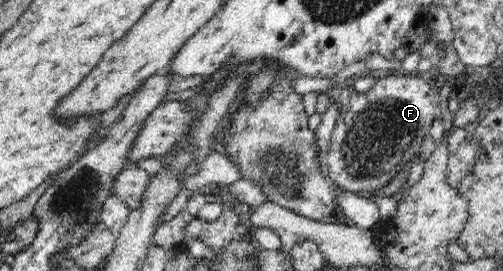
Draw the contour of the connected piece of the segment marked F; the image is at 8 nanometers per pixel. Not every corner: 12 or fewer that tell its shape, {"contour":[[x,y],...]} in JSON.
{"contour":[[395,73],[336,119],[328,182],[365,196],[421,150],[439,87]]}

